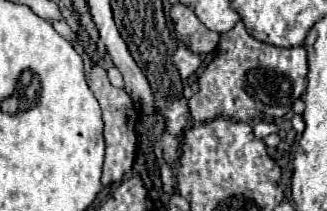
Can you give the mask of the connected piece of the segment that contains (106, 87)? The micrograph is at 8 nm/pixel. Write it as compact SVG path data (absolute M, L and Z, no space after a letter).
M94 66L90 76L88 76L88 86L94 92L100 108L102 108L102 118L104 118L104 140L106 140L106 160L104 160L104 172L102 172L102 184L108 186L110 182L122 180L134 164L136 156L136 122L138 122L138 112L130 100L130 96L122 90L110 84L106 70L102 66Z

